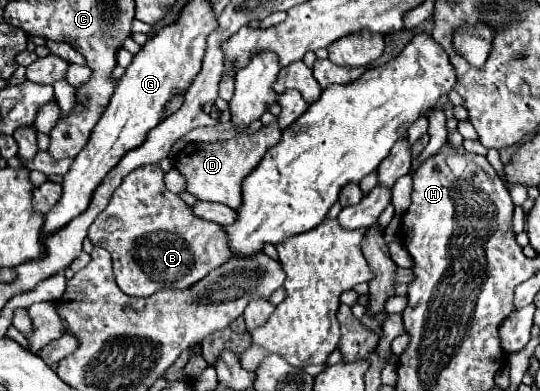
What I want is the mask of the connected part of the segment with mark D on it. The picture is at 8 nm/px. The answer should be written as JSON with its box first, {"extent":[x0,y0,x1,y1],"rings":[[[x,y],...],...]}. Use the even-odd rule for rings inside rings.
{"extent":[175,123,281,209],"rings":[[[277,123],[263,125],[253,135],[237,135],[229,141],[215,143],[189,143],[181,153],[175,155],[175,169],[185,177],[185,191],[199,201],[213,201],[237,209],[241,205],[241,181],[259,165],[269,147],[281,139]]]}

